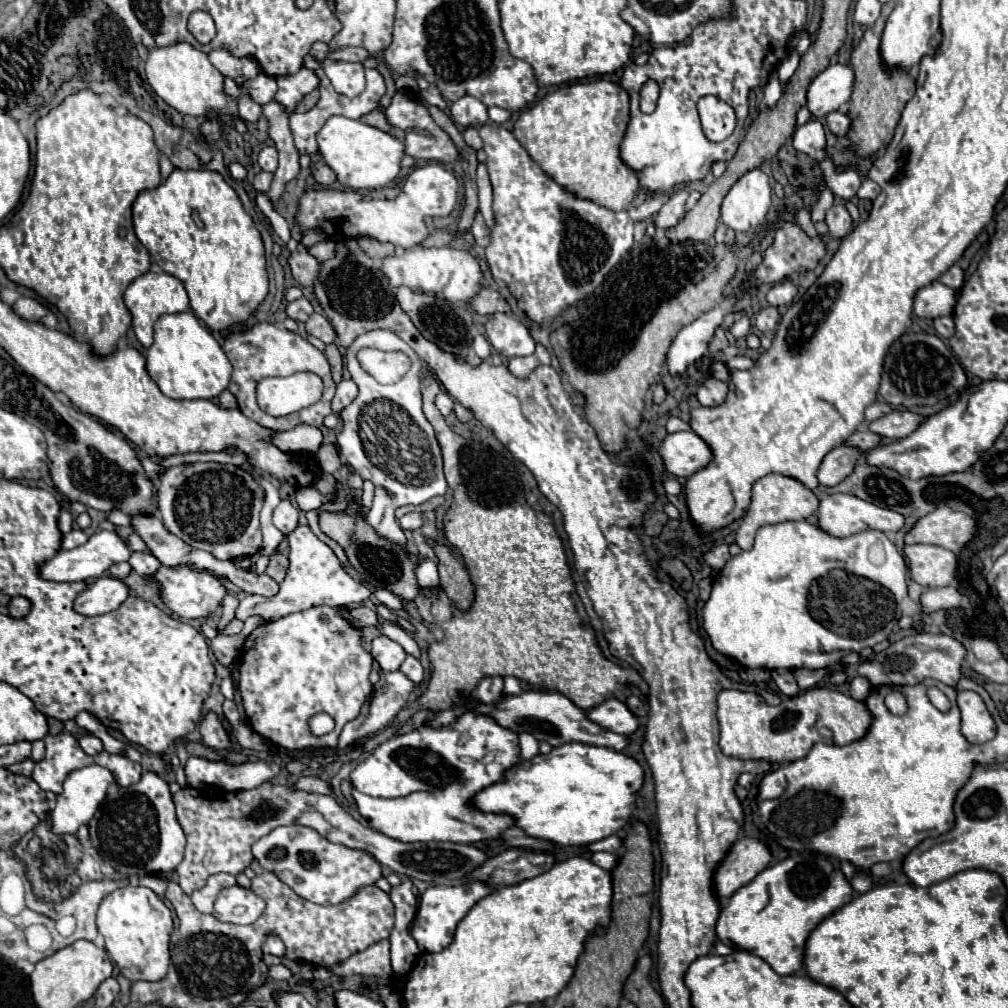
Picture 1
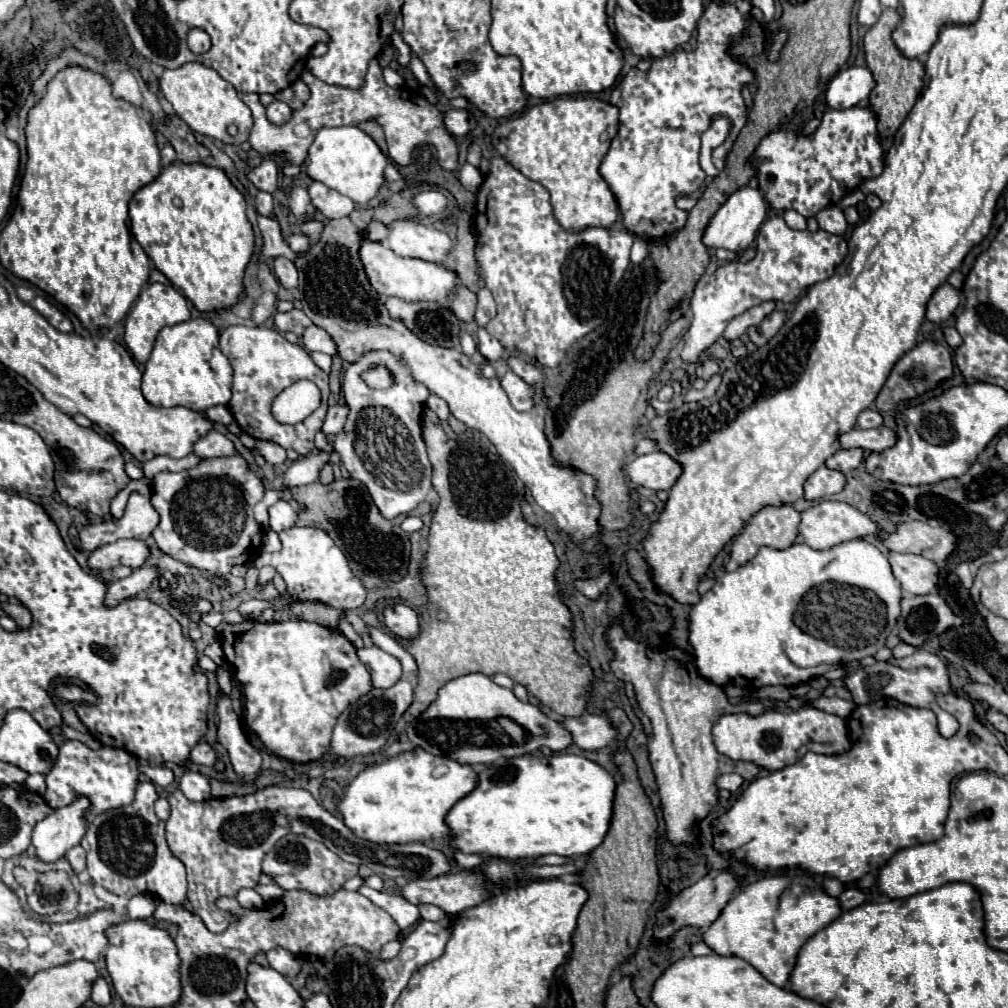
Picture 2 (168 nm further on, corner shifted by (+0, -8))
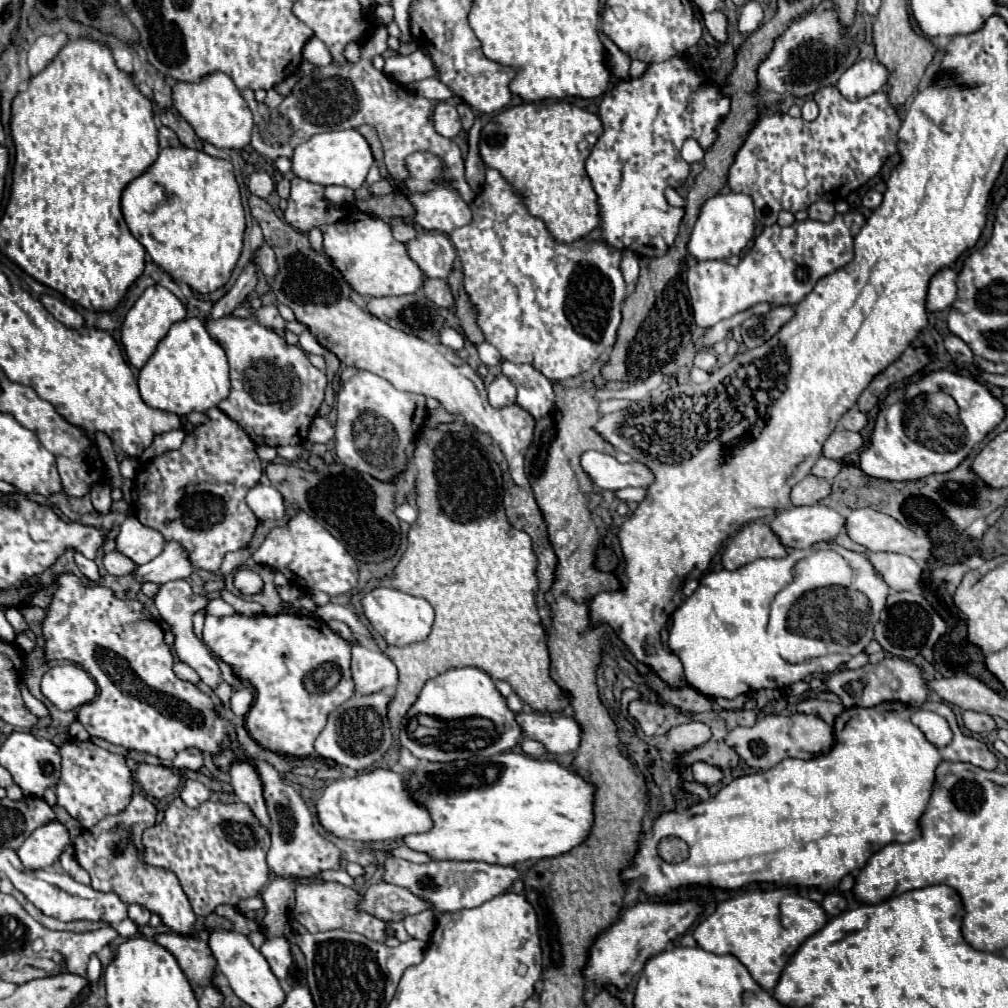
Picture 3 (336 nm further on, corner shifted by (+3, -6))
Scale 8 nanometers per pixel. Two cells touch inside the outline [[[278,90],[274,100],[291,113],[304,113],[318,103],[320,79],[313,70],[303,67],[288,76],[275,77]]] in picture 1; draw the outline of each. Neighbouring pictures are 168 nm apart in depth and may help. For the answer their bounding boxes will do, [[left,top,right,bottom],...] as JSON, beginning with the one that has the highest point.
[[273,67,320,113],[295,89,319,113]]

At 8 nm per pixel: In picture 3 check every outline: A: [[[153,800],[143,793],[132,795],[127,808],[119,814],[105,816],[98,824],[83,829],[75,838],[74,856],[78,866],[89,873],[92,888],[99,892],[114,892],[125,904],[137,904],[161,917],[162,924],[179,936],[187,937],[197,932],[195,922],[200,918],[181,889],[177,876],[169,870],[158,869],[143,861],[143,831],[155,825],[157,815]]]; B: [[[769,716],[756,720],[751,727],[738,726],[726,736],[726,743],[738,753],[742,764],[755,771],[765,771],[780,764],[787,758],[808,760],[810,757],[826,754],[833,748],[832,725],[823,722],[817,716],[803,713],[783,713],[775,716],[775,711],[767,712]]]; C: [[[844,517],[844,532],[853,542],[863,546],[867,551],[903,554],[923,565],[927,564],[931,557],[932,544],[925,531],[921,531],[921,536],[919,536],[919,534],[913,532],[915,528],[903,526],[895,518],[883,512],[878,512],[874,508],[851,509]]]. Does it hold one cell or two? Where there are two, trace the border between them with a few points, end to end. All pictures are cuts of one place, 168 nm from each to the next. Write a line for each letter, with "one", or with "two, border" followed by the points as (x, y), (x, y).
A: one
B: one
C: one

